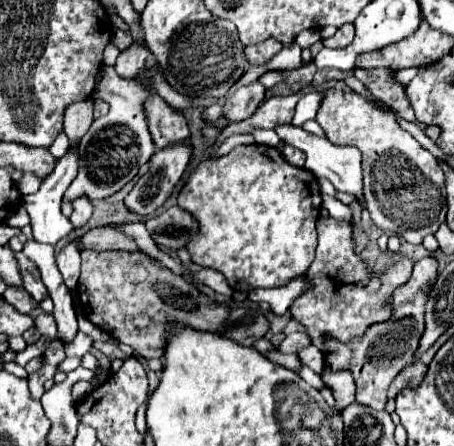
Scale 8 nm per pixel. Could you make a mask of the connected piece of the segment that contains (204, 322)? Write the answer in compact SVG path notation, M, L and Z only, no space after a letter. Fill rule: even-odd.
M83 249L81 257L83 267L77 285L77 301L85 319L117 337L119 343L139 351L145 359L161 359L165 355L169 325L183 325L195 331L219 331L227 323L227 307L211 301L197 287L173 275L145 253Z

